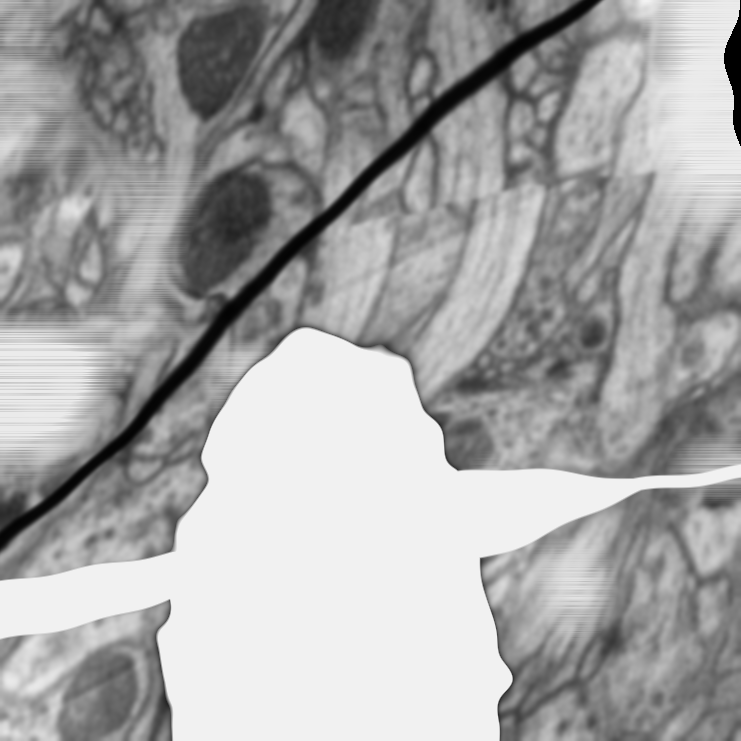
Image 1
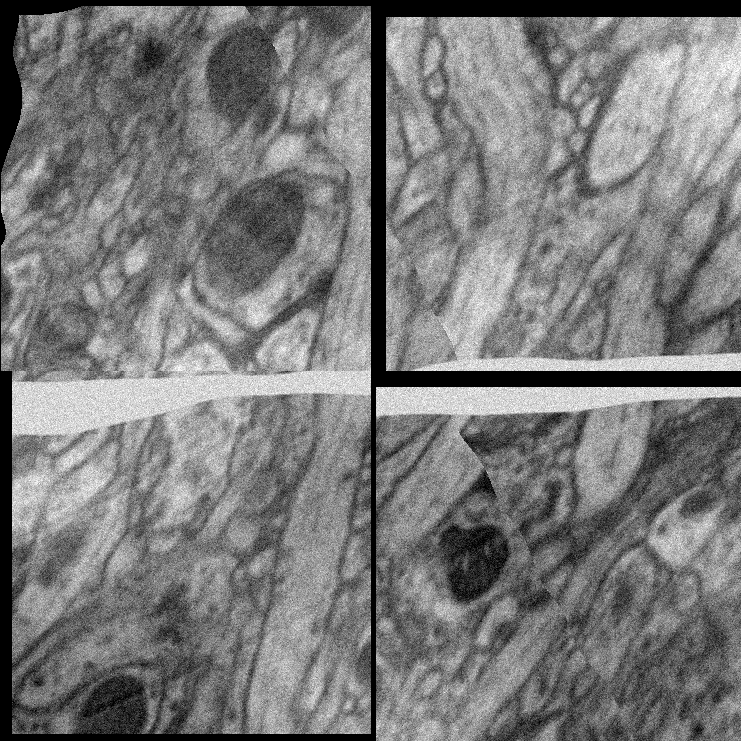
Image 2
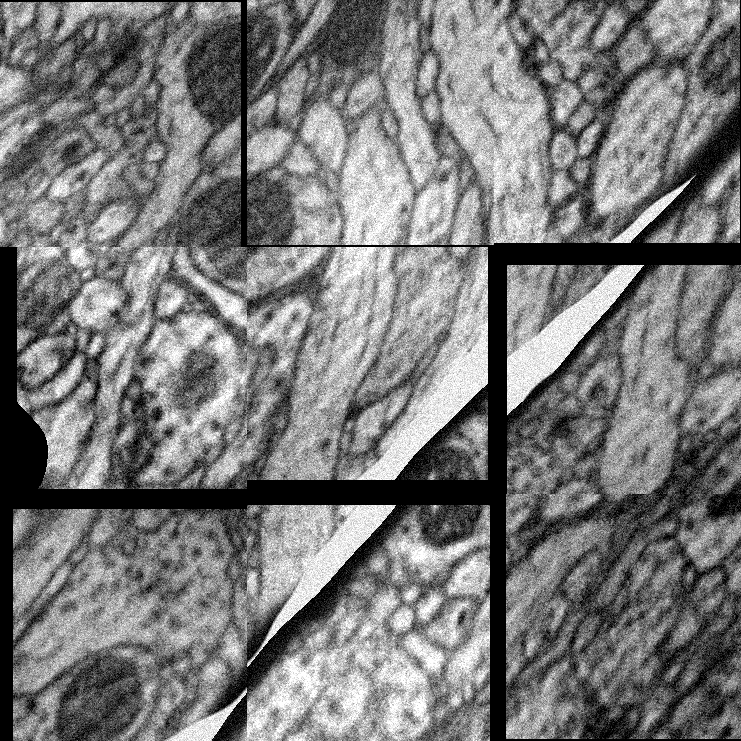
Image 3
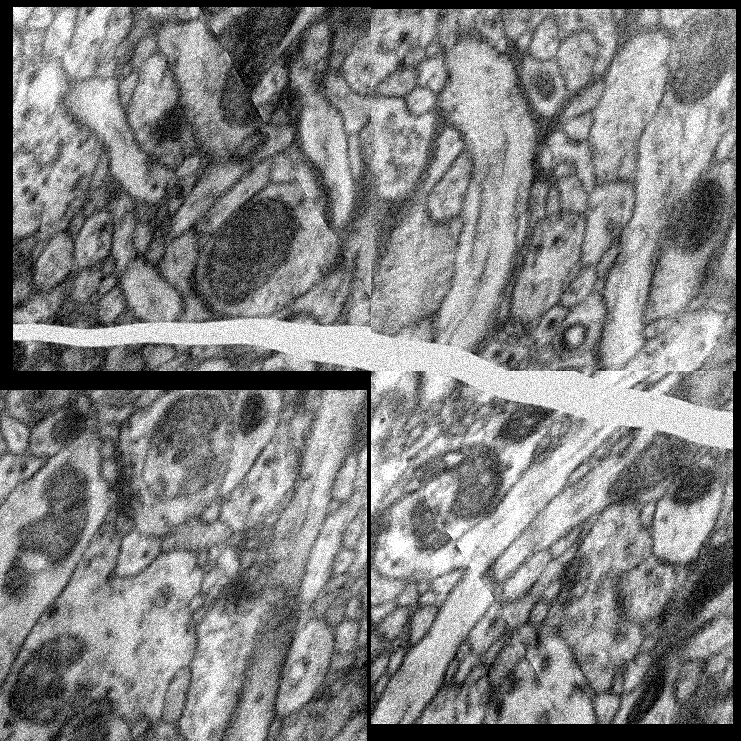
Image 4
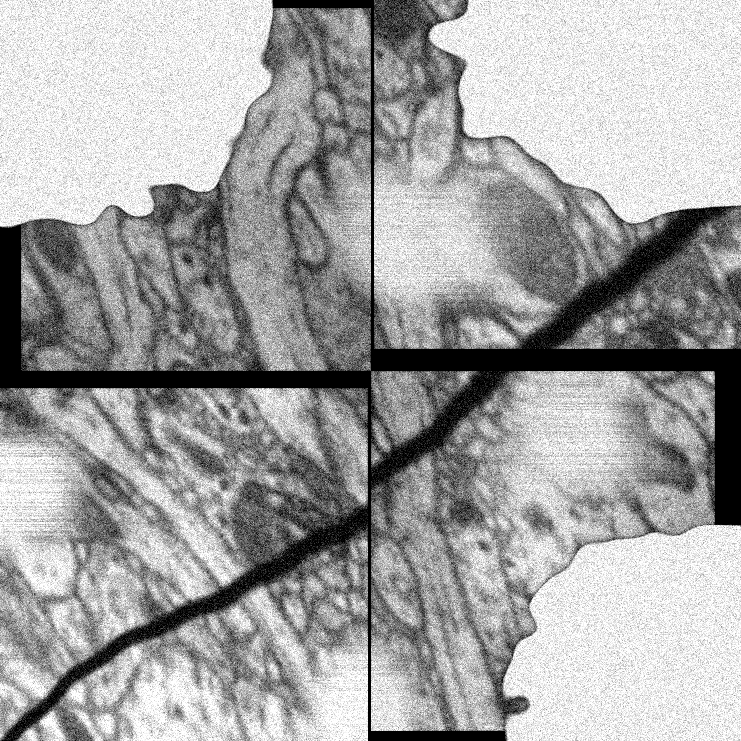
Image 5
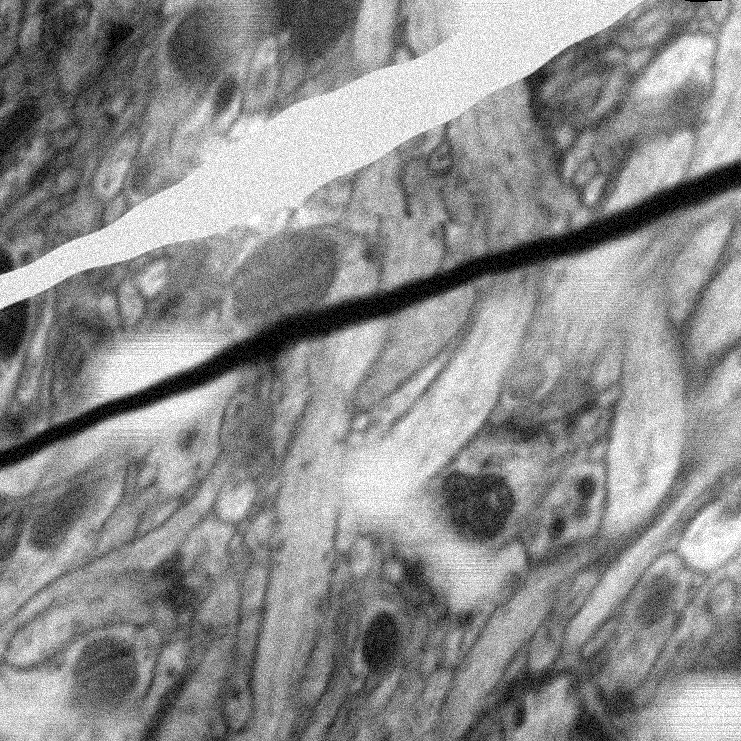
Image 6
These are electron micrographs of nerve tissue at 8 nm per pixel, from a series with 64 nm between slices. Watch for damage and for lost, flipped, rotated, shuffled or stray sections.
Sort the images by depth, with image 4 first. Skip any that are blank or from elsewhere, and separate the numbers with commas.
4, 5, 1, 3, 2, 6

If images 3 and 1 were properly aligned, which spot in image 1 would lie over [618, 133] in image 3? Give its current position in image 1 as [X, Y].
[578, 102]

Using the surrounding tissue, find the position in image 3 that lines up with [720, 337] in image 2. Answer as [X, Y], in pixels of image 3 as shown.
[740, 390]

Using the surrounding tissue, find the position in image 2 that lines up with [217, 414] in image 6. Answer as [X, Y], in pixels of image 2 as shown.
[227, 448]

